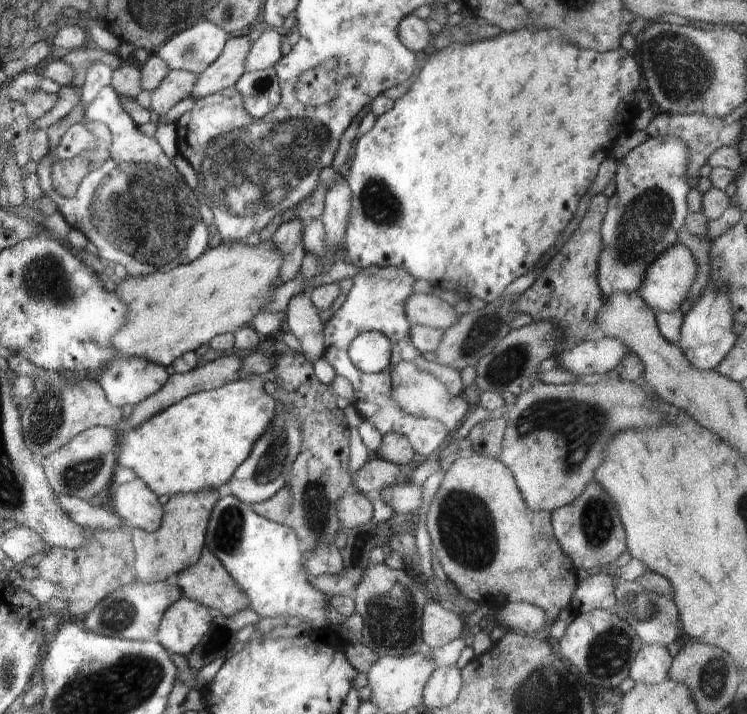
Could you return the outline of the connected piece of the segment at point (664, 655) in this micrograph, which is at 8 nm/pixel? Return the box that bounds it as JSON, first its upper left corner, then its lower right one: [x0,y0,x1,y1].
[629,644,673,684]

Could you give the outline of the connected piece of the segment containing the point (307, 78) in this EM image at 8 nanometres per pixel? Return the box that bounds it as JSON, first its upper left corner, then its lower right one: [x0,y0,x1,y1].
[294,60,336,106]

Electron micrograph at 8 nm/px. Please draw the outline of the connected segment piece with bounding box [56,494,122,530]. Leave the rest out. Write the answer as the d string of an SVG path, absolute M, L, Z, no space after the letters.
M58 494L56 500L80 527L90 530L114 530L118 523L122 523L119 516L107 507L96 506L68 494Z

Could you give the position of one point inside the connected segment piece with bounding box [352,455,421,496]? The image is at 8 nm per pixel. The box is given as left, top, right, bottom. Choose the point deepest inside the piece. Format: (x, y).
(376, 475)

